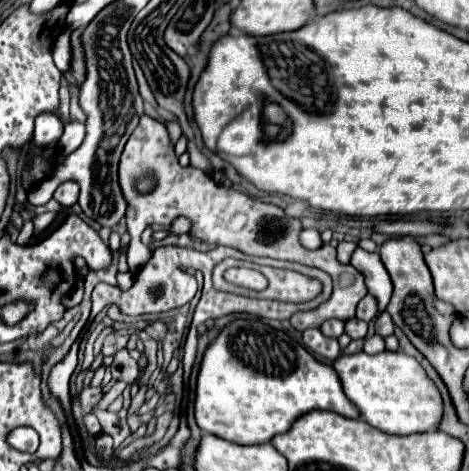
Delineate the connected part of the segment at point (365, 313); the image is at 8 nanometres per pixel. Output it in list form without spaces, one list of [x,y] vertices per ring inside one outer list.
[[[366,295],[360,303],[358,303],[358,309],[356,309],[356,317],[362,319],[362,321],[372,321],[374,317],[378,315],[378,303],[372,295]]]

